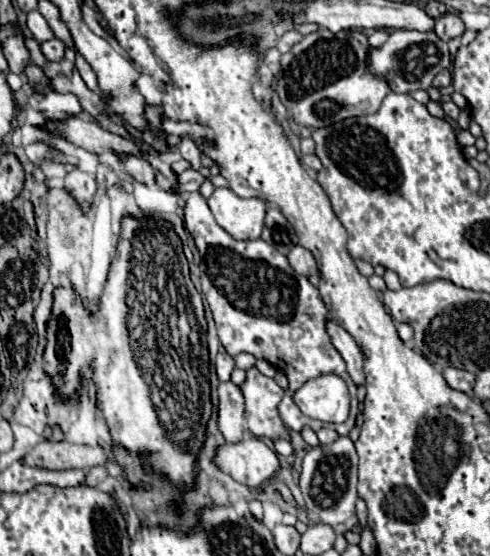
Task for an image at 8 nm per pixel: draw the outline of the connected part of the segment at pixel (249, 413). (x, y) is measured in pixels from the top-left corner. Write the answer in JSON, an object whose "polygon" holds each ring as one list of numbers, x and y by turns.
{"polygon":[[251,368,247,370,247,380,241,390,245,396,245,418,249,432,255,438,271,442,291,440,277,414,277,404,285,394,283,388,273,378,267,378,257,368]]}

